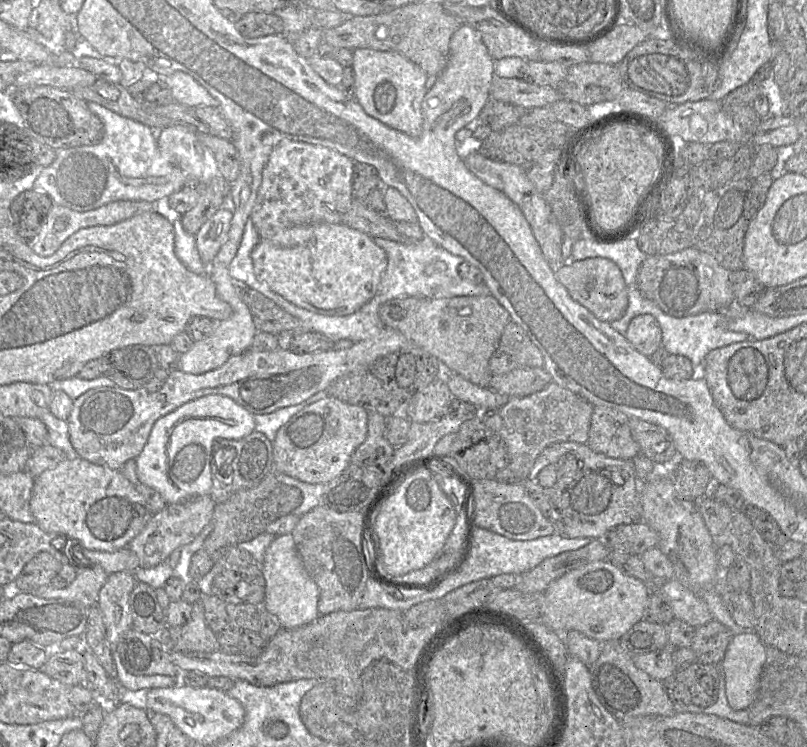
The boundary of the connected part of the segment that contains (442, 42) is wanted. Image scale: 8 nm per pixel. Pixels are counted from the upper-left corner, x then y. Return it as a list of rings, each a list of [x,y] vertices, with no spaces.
[[[424,1],[378,15],[348,17],[341,25],[323,31],[323,41],[334,48],[396,52],[417,64],[428,76],[438,76],[448,62],[451,36],[462,25],[458,18],[446,12],[442,3]]]

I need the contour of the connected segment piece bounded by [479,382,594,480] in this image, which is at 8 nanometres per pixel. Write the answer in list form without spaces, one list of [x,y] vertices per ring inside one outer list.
[[[550,382],[533,394],[510,397],[501,407],[479,410],[481,421],[503,440],[508,453],[508,467],[524,476],[525,480],[536,458],[548,445],[568,441],[587,442],[593,408],[584,398]]]

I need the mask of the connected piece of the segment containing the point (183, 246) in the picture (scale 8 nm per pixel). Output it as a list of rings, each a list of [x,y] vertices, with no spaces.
[[[174,215],[172,225],[177,258],[193,273],[208,274],[208,266],[201,260],[196,247],[196,237],[184,230],[181,215]]]

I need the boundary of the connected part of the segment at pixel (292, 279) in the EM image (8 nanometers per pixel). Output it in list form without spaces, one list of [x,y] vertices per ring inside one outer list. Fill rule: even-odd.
[[[313,223],[285,229],[272,238],[261,239],[257,246],[253,249],[251,258],[256,277],[265,282],[272,291],[300,308],[326,316],[346,316],[359,310],[375,295],[381,281],[381,277],[387,268],[387,255],[382,248],[378,247],[374,243],[373,238],[364,232],[343,224]]]

